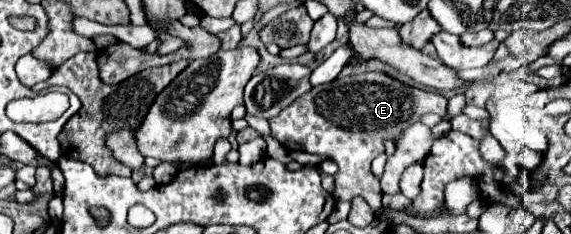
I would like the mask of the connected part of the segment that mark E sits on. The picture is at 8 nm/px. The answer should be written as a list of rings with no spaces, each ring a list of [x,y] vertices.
[[[364,72],[344,78],[340,76],[328,84],[312,88],[268,122],[272,134],[286,150],[306,150],[338,164],[333,192],[336,200],[350,202],[354,196],[364,196],[374,210],[380,210],[382,190],[380,182],[370,172],[370,162],[384,154],[386,140],[396,142],[408,126],[420,122],[428,112],[446,118],[448,100],[436,92],[406,86],[382,72]]]

